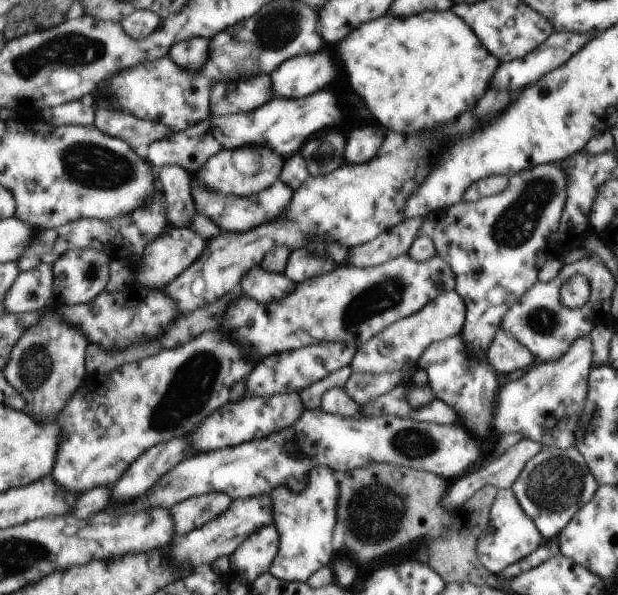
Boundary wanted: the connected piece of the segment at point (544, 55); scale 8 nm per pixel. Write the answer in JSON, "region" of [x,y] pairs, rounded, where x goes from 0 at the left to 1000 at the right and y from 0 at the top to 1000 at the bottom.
{"region":[[[901,54],[875,84],[862,84],[850,97],[811,104],[804,111],[804,124],[798,124],[798,138],[791,141],[798,151],[807,155],[837,155],[853,141],[869,138],[888,118],[898,118],[911,104],[917,104],[953,64],[921,54]]]}

